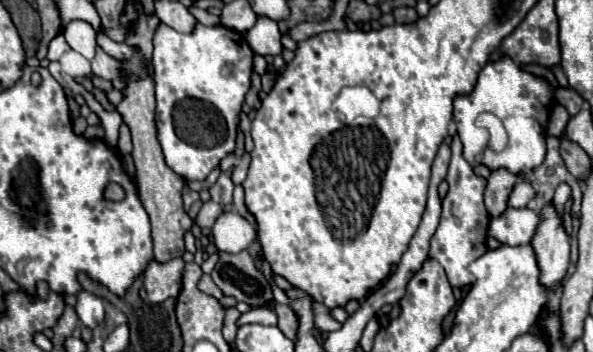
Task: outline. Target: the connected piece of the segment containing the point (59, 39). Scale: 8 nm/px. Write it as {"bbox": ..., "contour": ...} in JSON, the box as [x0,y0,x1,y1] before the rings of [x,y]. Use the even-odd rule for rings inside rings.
{"bbox":[48,34,70,60],"contour":[[[58,34],[58,36],[50,42],[50,48],[48,48],[48,60],[60,60],[60,56],[62,56],[66,50],[70,50],[70,46],[66,44],[64,36]]]}

